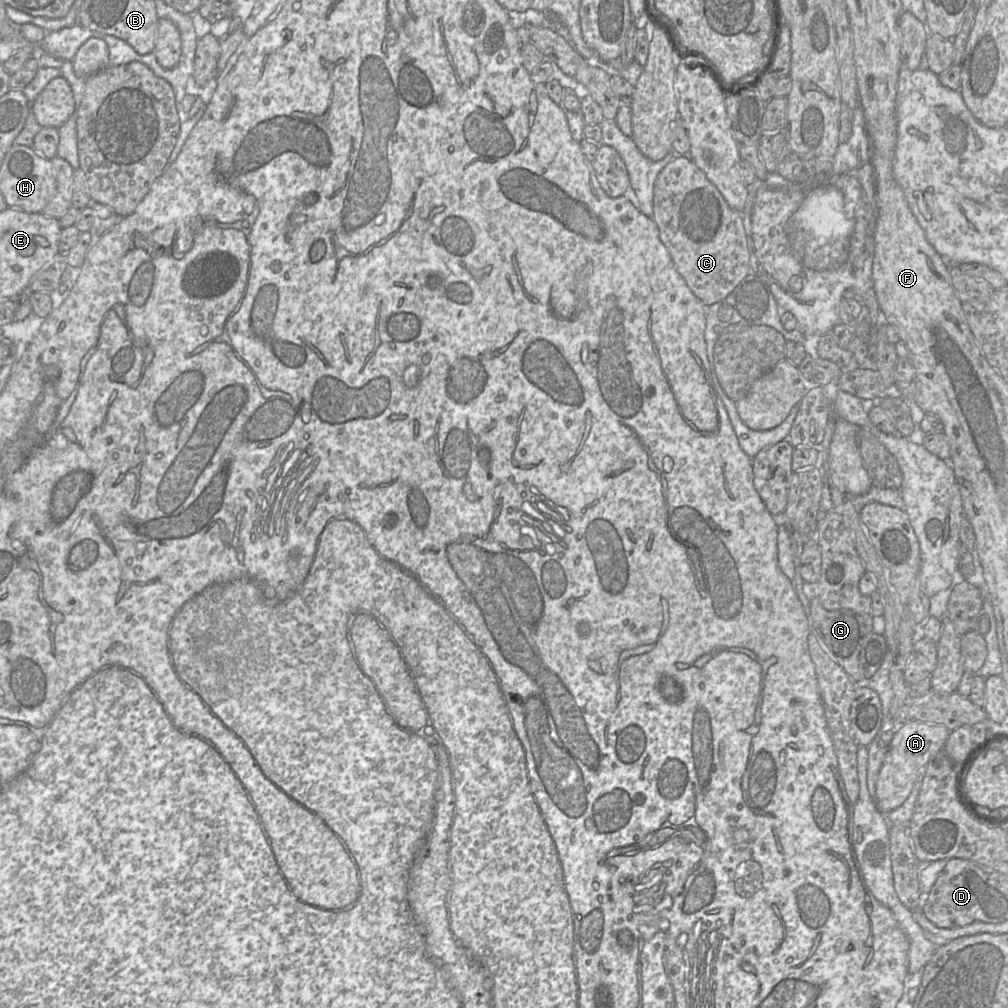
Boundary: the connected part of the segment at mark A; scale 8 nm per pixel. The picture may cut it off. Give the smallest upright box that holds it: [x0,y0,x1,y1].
[874,720,950,813]

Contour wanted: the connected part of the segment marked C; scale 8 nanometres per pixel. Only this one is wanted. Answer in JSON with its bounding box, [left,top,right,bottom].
[650,156,752,307]

